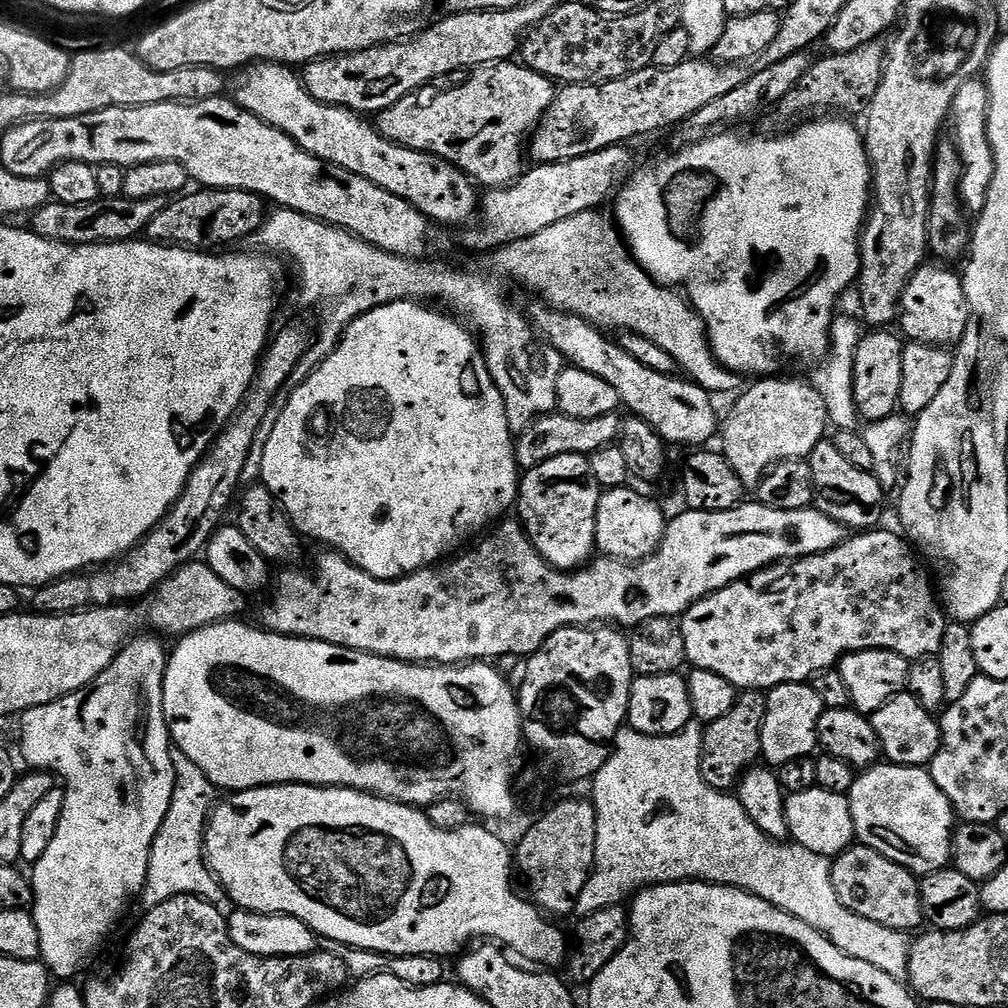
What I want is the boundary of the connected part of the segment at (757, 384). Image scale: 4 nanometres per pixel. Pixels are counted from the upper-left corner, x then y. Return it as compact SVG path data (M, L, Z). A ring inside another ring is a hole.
M760 378L752 382L748 389L745 387L735 397L735 399L737 398L736 405L729 410L728 417L725 420L723 417L722 420L722 436L724 432L722 454L730 462L730 466L734 466L734 474L738 474L738 478L746 490L759 489L760 484L764 481L764 475L775 464L781 464L783 460L807 460L815 453L818 442L825 439L827 432L824 431L829 431L830 428L828 403L811 382L807 379L776 379L780 378Z

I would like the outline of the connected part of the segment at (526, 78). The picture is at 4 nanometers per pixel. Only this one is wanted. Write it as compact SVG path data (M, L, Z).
M497 62L491 66L481 66L471 70L461 70L451 72L445 76L438 76L431 84L424 84L418 90L406 94L398 102L394 102L394 106L383 108L375 117L374 123L376 131L382 133L390 142L401 144L407 148L413 148L419 152L428 152L431 156L441 156L443 160L449 160L455 168L462 169L467 174L469 180L475 182L477 185L485 184L485 189L507 188L517 178L524 175L526 171L526 163L524 164L524 156L526 160L526 145L529 143L532 133L540 125L540 119L543 118L546 110L554 102L557 91L557 85L549 80L547 76L538 74L533 68L527 67L523 63Z

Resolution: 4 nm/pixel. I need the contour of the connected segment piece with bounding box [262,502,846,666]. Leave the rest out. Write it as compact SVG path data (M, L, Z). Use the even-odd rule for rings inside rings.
M759 502L748 503L741 503L740 507L725 512L684 510L681 516L667 521L664 541L648 559L632 563L596 558L587 566L570 572L561 572L559 568L547 564L516 518L501 519L498 524L500 529L489 531L477 548L467 549L469 552L465 556L457 555L452 558L457 560L437 563L410 576L401 576L399 580L379 580L350 563L339 552L324 550L316 560L312 576L304 572L288 572L292 570L281 571L284 573L276 588L276 598L272 608L265 610L262 624L265 629L278 632L281 636L321 640L375 656L405 660L408 664L459 666L469 662L492 662L495 656L527 658L563 628L608 626L615 622L621 629L634 630L650 618L683 617L691 604L722 590L735 580L752 576L771 564L817 556L836 548L846 539L844 525L832 520L819 507L774 510Z

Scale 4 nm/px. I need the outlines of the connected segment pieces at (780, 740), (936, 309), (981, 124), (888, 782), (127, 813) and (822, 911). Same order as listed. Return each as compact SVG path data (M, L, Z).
M811 683L783 684L771 689L767 697L766 718L762 722L763 759L769 765L779 766L794 758L812 756L818 748L819 722L826 709L822 698L814 694Z
M925 262L908 279L904 297L900 300L898 328L909 341L918 344L956 346L964 339L973 315L968 308L963 279L957 273L955 276L948 268L951 267L940 262Z
M983 79L962 82L952 103L950 128L951 124L956 131L954 143L960 155L960 164L964 167L960 176L960 198L969 213L978 214L986 206L996 169L996 155L988 137L988 86Z
M877 762L857 775L847 798L850 802L850 814L854 818L856 840L863 847L878 850L878 854L898 862L920 878L949 867L952 858L952 833L957 827L958 817L953 812L946 794L938 790L927 767L910 768L906 764Z
M156 634L136 636L131 642L125 644L124 649L114 658L114 662L93 684L77 692L72 692L68 696L61 696L54 702L46 702L42 706L27 708L25 712L19 713L18 716L18 721L20 720L20 748L18 747L18 752L23 763L25 760L29 769L47 770L55 774L66 789L58 830L54 830L54 839L50 841L50 847L46 849L46 854L42 854L42 858L30 872L32 899L34 901L30 911L38 926L40 960L49 973L60 982L68 982L76 978L72 976L78 975L87 966L88 959L103 946L104 936L111 934L112 927L119 922L120 915L128 908L128 903L135 896L137 899L143 893L146 874L150 866L150 850L154 846L154 838L170 810L170 802L176 785L176 775L172 765L174 745L171 736L168 735L168 723L164 713L164 675L166 674L170 652L167 647L164 649L163 643L165 644L165 641Z
M696 722L687 724L673 736L647 736L627 726L620 729L608 760L590 780L590 799L596 807L598 826L596 866L582 894L578 894L575 915L583 918L598 914L598 910L603 908L623 905L626 898L653 884L676 884L679 880L729 884L806 922L806 926L818 930L847 956L878 966L878 970L890 974L890 978L907 981L913 946L909 933L890 930L890 926L878 926L878 922L870 922L870 918L846 910L846 906L838 902L838 894L834 894L832 860L829 857L814 854L795 842L772 840L754 826L735 795L711 788L702 778L700 769L703 737L704 728Z

